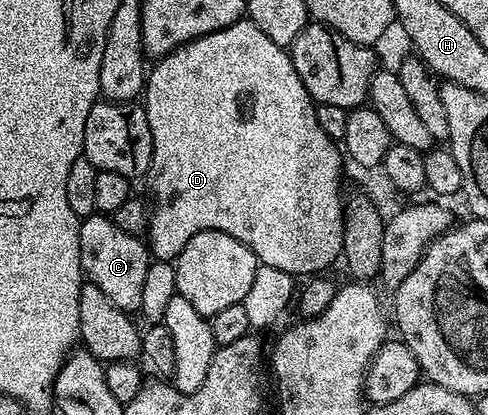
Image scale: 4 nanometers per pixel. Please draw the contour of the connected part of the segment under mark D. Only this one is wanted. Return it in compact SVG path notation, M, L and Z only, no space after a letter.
M242 20L231 24L227 28L223 28L219 32L211 32L205 34L201 38L191 40L187 44L183 44L179 48L175 48L170 54L164 54L163 57L156 59L152 63L151 69L148 71L145 79L145 88L143 91L143 105L145 115L147 116L147 124L151 124L151 140L153 141L153 164L151 167L151 179L153 178L153 206L151 213L147 218L147 249L154 259L157 260L173 260L177 255L183 252L183 248L187 244L187 240L191 240L191 236L195 236L199 232L207 232L208 230L218 230L219 232L227 232L227 236L235 236L235 240L239 240L243 244L247 244L253 249L253 255L256 256L258 263L262 266L270 266L271 268L283 268L283 272L294 276L313 276L318 272L325 272L333 261L342 257L341 245L344 240L344 216L343 195L341 196L341 158L343 162L343 154L339 149L338 143L333 142L327 136L327 132L323 132L323 128L319 128L319 120L317 119L317 107L313 97L307 92L307 88L303 84L303 80L299 80L299 72L295 72L295 64L289 57L289 51L286 47L275 44L275 40L270 40L268 36L259 32L259 28L255 28L255 24L248 20Z

